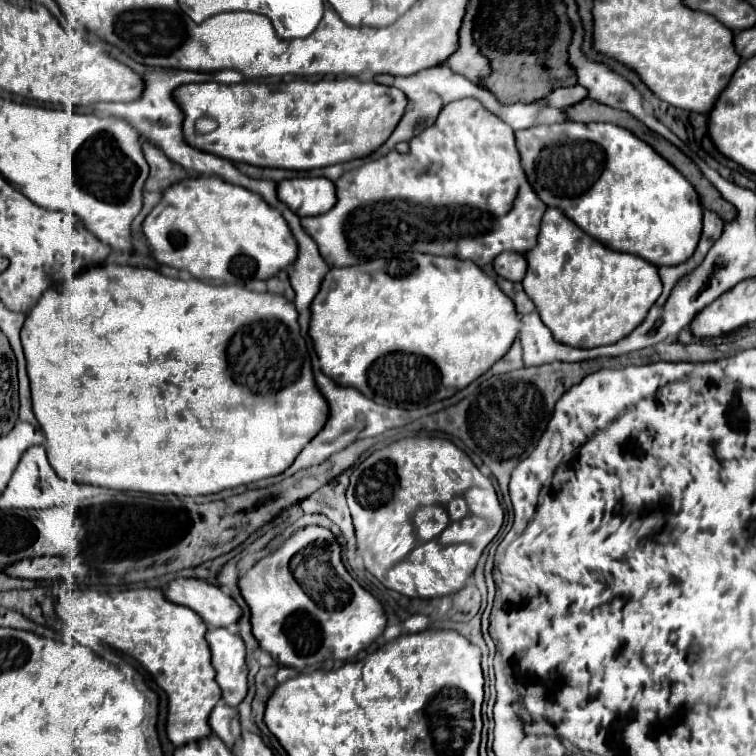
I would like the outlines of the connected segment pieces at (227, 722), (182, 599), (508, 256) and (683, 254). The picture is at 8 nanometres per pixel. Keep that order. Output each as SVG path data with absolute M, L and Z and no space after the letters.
M217 703L215 709L209 715L209 725L213 729L213 733L225 741L225 745L231 749L235 747L237 739L241 737L241 725L239 725L239 713L237 709L225 705L225 703Z
M175 579L169 583L165 595L173 603L193 609L205 621L208 630L229 627L243 615L233 597L201 579Z
M505 251L493 261L495 273L501 277L507 277L509 281L523 281L527 273L527 259L523 253Z
M569 121L565 125L537 125L535 129L517 131L515 141L517 141L517 149L521 153L521 161L523 161L523 169L527 173L527 179L533 185L539 199L549 207L563 209L567 213L567 217L571 217L571 221L575 221L587 235L595 237L599 243L603 243L603 245L607 245L615 251L625 251L625 253L631 253L631 255L639 255L645 261L653 263L655 267L671 267L671 265L685 263L695 253L697 243L701 239L701 231L703 231L703 207L701 207L697 191L669 161L665 161L661 155L657 155L645 141L637 139L627 129L623 129L619 125L611 125L611 123L575 123L575 121Z

